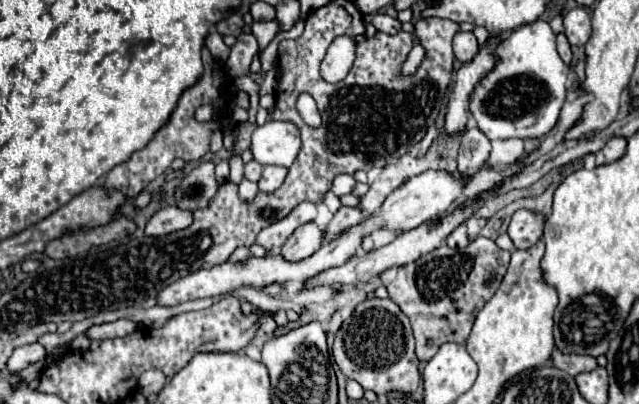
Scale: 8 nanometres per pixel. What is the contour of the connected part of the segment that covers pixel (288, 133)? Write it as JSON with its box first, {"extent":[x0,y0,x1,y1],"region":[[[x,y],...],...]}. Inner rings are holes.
{"extent":[251,121,299,167],"region":[[[267,121],[251,135],[251,153],[261,165],[291,167],[299,149],[299,129],[289,121]]]}

